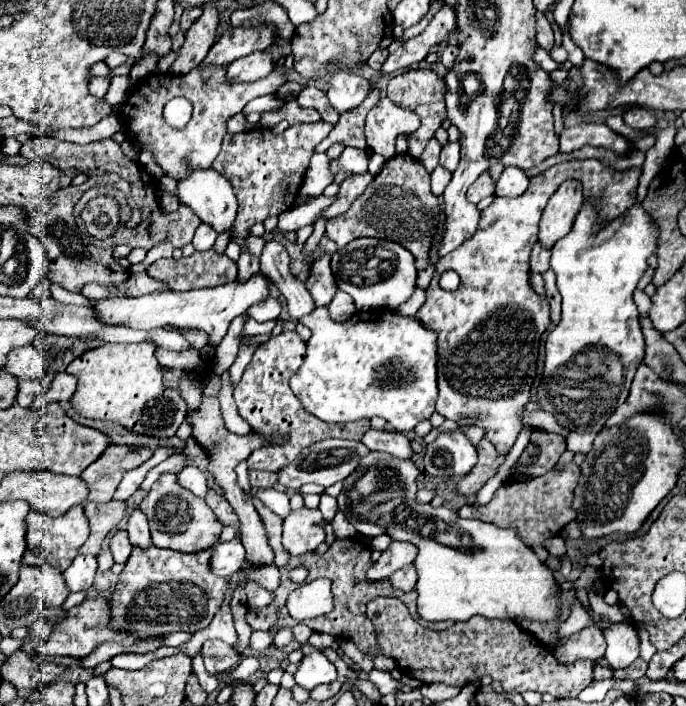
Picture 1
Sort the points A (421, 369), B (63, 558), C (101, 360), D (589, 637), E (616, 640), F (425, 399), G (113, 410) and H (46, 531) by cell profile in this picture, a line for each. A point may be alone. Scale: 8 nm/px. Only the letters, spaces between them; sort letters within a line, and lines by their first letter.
A F
B H
C G
D
E

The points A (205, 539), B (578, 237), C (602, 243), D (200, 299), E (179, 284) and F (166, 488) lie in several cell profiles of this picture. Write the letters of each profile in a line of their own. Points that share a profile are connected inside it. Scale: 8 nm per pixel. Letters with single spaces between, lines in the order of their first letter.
A F
B C
D
E

